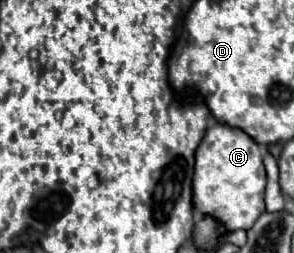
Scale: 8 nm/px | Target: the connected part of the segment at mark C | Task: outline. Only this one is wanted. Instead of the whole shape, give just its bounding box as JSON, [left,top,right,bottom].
[194,121,266,229]

